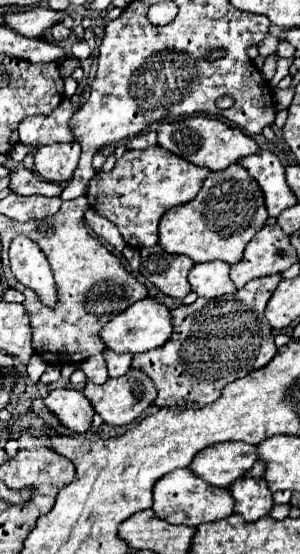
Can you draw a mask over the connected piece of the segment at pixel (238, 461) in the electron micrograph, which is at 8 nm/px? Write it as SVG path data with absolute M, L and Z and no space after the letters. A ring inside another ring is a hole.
M220 442L200 450L190 462L190 470L204 482L228 488L234 480L242 478L256 462L252 444L246 442Z

